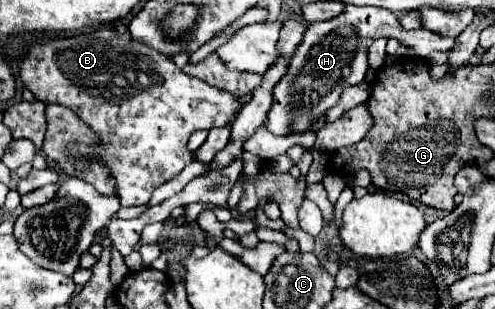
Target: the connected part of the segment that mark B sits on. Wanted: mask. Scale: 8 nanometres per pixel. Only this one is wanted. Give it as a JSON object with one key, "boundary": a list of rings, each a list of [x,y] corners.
{"boundary":[[[101,27],[77,33],[73,37],[35,41],[29,45],[27,55],[17,65],[23,85],[33,91],[37,101],[69,107],[85,123],[89,123],[93,131],[99,133],[103,147],[97,149],[95,155],[117,179],[117,197],[123,207],[145,205],[159,185],[179,175],[183,167],[193,161],[193,153],[187,149],[187,141],[193,131],[223,127],[239,107],[239,99],[233,99],[233,95],[227,91],[185,75],[173,63],[173,59],[149,45],[133,41],[127,27]]]}

